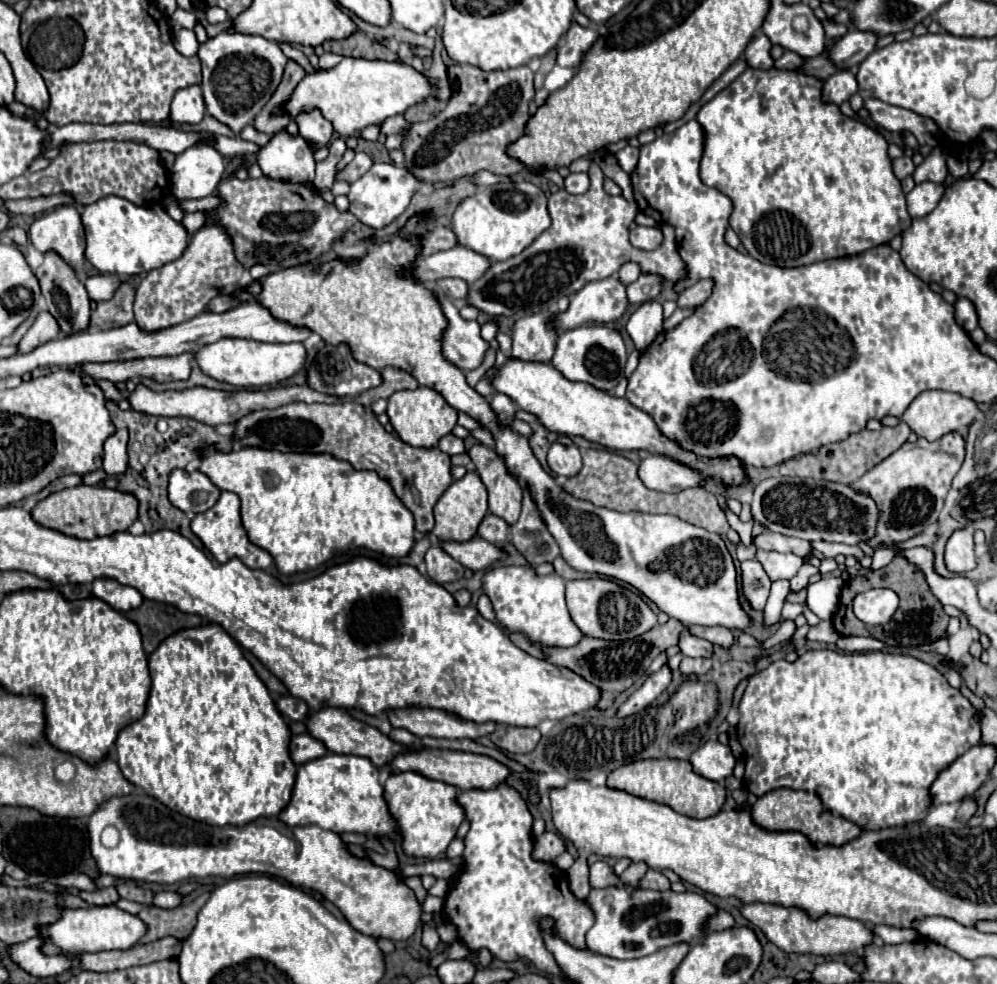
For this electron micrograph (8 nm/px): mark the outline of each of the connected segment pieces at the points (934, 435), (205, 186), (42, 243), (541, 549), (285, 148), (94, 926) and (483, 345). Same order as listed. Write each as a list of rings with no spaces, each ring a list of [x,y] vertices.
[[[929,390],[929,392],[921,392],[921,396],[917,396],[917,398],[909,404],[909,408],[907,408],[905,414],[901,416],[901,420],[907,422],[909,428],[911,428],[917,436],[933,442],[933,440],[941,438],[941,436],[947,434],[947,432],[955,432],[955,430],[961,430],[961,428],[969,426],[969,424],[975,420],[977,410],[979,410],[977,404],[975,404],[973,400],[969,400],[969,398],[963,398],[963,396],[959,396],[959,394],[953,394],[953,392]]]
[[[195,146],[177,154],[169,170],[171,190],[179,200],[209,196],[225,174],[221,154],[211,146]]]
[[[61,206],[37,218],[31,224],[29,240],[39,252],[57,252],[67,264],[77,268],[77,274],[83,272],[85,236],[77,208]]]
[[[527,484],[523,488],[521,516],[515,524],[511,524],[511,542],[531,564],[545,564],[559,556],[557,542],[545,528],[545,520],[541,520]]]
[[[285,130],[277,132],[271,142],[259,150],[257,162],[267,178],[311,184],[315,180],[315,158],[307,142],[291,138]]]
[[[101,906],[101,908],[87,908],[87,910],[71,910],[67,908],[59,922],[41,928],[41,936],[45,942],[47,954],[79,954],[79,952],[101,952],[101,950],[125,950],[137,944],[137,940],[145,934],[145,924],[115,906]]]
[[[437,294],[449,326],[443,334],[443,356],[461,370],[475,370],[485,360],[489,342],[479,336],[479,324],[463,320],[459,310],[443,294]]]

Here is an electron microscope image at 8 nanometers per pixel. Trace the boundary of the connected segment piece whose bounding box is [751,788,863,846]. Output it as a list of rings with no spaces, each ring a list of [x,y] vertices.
[[[779,788],[779,790],[767,792],[753,804],[751,814],[753,814],[753,820],[765,830],[795,830],[809,836],[811,842],[821,842],[831,846],[841,846],[863,832],[859,824],[853,824],[851,820],[845,820],[843,816],[829,812],[821,804],[821,798],[815,792],[805,792],[805,790]]]

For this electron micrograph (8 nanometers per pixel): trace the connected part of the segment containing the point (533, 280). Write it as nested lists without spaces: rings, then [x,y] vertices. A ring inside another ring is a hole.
[[[591,164],[589,176],[589,192],[575,196],[567,190],[559,190],[549,196],[549,214],[553,224],[529,248],[525,248],[525,252],[503,262],[493,262],[483,278],[469,284],[467,302],[471,306],[487,312],[493,318],[521,318],[555,310],[555,304],[561,298],[579,292],[587,282],[613,276],[625,262],[637,262],[645,272],[657,272],[673,284],[689,276],[689,270],[677,252],[675,228],[665,224],[665,242],[659,246],[659,250],[645,252],[633,248],[627,238],[629,227],[639,212],[636,203],[625,200],[623,196],[607,194],[603,190],[605,176],[597,164]]]

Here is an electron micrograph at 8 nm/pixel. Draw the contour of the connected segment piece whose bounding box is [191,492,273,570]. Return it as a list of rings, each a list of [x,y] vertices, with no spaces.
[[[221,492],[221,498],[217,500],[217,504],[213,508],[209,508],[207,512],[197,514],[191,520],[191,530],[195,536],[201,538],[201,542],[205,544],[205,548],[215,556],[217,562],[225,562],[233,556],[237,556],[239,560],[245,560],[247,568],[253,570],[267,570],[273,566],[273,558],[269,552],[265,552],[263,548],[255,546],[249,538],[247,532],[241,524],[241,516],[239,516],[239,498],[233,492]]]

